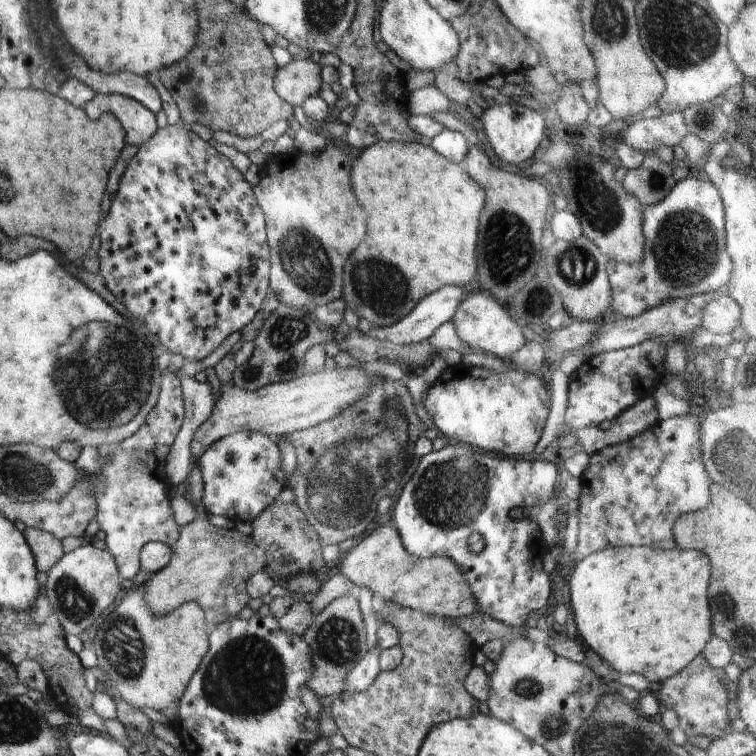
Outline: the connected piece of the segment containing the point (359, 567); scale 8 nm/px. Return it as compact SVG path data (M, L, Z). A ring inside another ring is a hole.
M393 527L375 528L360 544L347 551L346 557L339 564L344 578L351 580L356 589L367 588L373 596L382 596L386 602L396 603L400 607L416 609L425 615L438 615L450 619L462 618L477 610L477 602L473 598L463 572L448 557L418 558L411 555L402 544L399 532Z

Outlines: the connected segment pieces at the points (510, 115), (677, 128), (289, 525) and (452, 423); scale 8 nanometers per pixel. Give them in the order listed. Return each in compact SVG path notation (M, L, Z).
M499 104L488 108L481 116L479 126L486 133L488 142L500 158L500 164L520 164L530 160L544 138L544 120L542 115L520 104Z
M662 113L655 118L643 116L632 120L623 136L624 142L643 153L656 153L660 146L674 146L689 133L683 113Z
M276 500L267 506L252 522L251 533L255 543L265 550L264 566L269 566L276 576L287 580L295 574L308 573L315 576L315 572L325 564L322 558L322 544L314 527L308 522L304 513L295 502L283 503Z
M447 366L425 390L422 406L433 418L436 430L449 441L470 445L480 451L500 452L504 456L531 458L534 457L535 446L540 440L547 416L550 412L549 390L542 380L533 373L526 373L516 368L498 373L484 367L449 367Z

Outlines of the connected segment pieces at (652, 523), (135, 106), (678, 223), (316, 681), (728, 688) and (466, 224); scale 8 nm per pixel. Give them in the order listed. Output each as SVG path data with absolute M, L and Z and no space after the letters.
M691 411L684 416L673 416L663 421L658 421L654 426L647 428L644 432L638 433L634 438L623 443L605 446L603 449L589 455L589 463L586 470L582 472L579 481L582 485L578 501L577 516L579 518L579 533L577 547L573 554L574 558L581 561L592 553L607 549L608 547L656 547L664 550L672 550L677 547L673 537L673 526L680 515L684 513L704 510L711 501L709 486L711 480L706 472L705 464L701 457L701 422L703 414L700 411Z
M95 94L84 106L84 112L96 120L100 114L113 114L124 127L126 144L139 148L158 130L156 115L133 98L119 94Z
M693 172L690 176L686 177L686 179L678 181L660 202L643 207L643 233L645 236L644 256L640 262L636 264L614 264L612 260L608 260L606 263L605 269L609 283L611 284L612 293L610 304L608 308L606 308L608 317L637 317L644 311L657 307L664 301L677 299L678 297L686 298L694 295L702 295L704 293L715 294L720 290L724 290L724 288L722 288L724 284L728 284L730 274L732 274L732 260L730 260L730 256L728 256L728 252L726 252L726 246L724 246L724 238L726 238L726 236L724 236L724 207L722 206L722 199L715 184L707 180L704 176Z
M344 595L332 600L318 615L314 616L312 624L307 628L302 638L308 643L313 658L313 678L307 685L321 698L340 694L345 690L345 680L352 667L369 650L366 646L366 629L357 595Z
M700 654L677 675L672 675L662 682L662 688L656 696L664 709L676 712L679 726L688 737L698 735L719 739L732 729L728 717L728 702L734 694L732 686L724 669L710 666L705 656Z
M378 141L356 160L352 188L366 212L366 236L344 266L344 300L359 318L366 318L373 327L390 326L410 314L427 294L446 284L466 286L476 280L476 238L484 190L458 164L444 160L421 142Z

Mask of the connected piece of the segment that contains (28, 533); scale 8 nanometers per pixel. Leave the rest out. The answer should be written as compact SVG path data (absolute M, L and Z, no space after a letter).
M26 527L23 531L31 551L35 552L36 564L40 572L47 573L64 554L60 540L44 529Z

